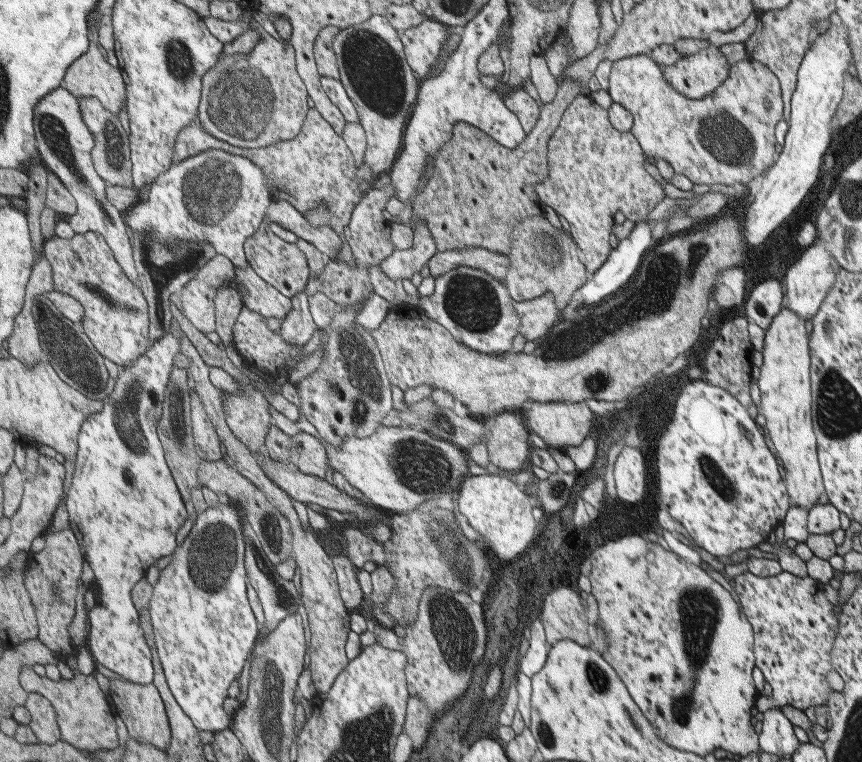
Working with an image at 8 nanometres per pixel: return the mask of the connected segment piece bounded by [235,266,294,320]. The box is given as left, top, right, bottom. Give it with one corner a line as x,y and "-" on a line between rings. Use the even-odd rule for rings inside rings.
235,268
236,282
246,289
244,298
245,307
262,314
264,317
273,316
284,320
294,309
292,298
277,290
272,284
263,280
255,270

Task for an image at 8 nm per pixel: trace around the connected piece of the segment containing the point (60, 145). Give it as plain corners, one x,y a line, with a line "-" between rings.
62,86
59,87
39,100
39,104
35,107
35,122
39,122
39,130
35,130
35,138
37,138
37,150
41,153
40,160
59,175
64,185
77,199
78,211
69,217
72,229
79,234
89,232
102,234
110,243
118,261
122,263
127,277
141,286
141,274
135,262
133,243
127,230
128,224
124,220
123,212
117,210
107,200
105,190
109,184
97,174
91,160
91,153
97,140
82,117
80,97
76,97

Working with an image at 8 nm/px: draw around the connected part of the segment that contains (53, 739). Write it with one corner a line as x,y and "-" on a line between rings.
30,693
26,706
31,714
30,726
41,743
57,744
62,738
58,714
53,703
39,693

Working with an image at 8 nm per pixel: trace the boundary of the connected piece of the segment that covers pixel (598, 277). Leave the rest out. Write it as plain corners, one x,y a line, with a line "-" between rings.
637,221
630,229
630,235
617,243
617,246
610,250
606,261
602,266
592,274
591,280
586,280
575,292
574,298
579,298
582,306
594,306
605,300
609,296
621,291
621,289
629,284
633,276
637,273
640,260
646,251
651,249
656,241
651,239
651,223

